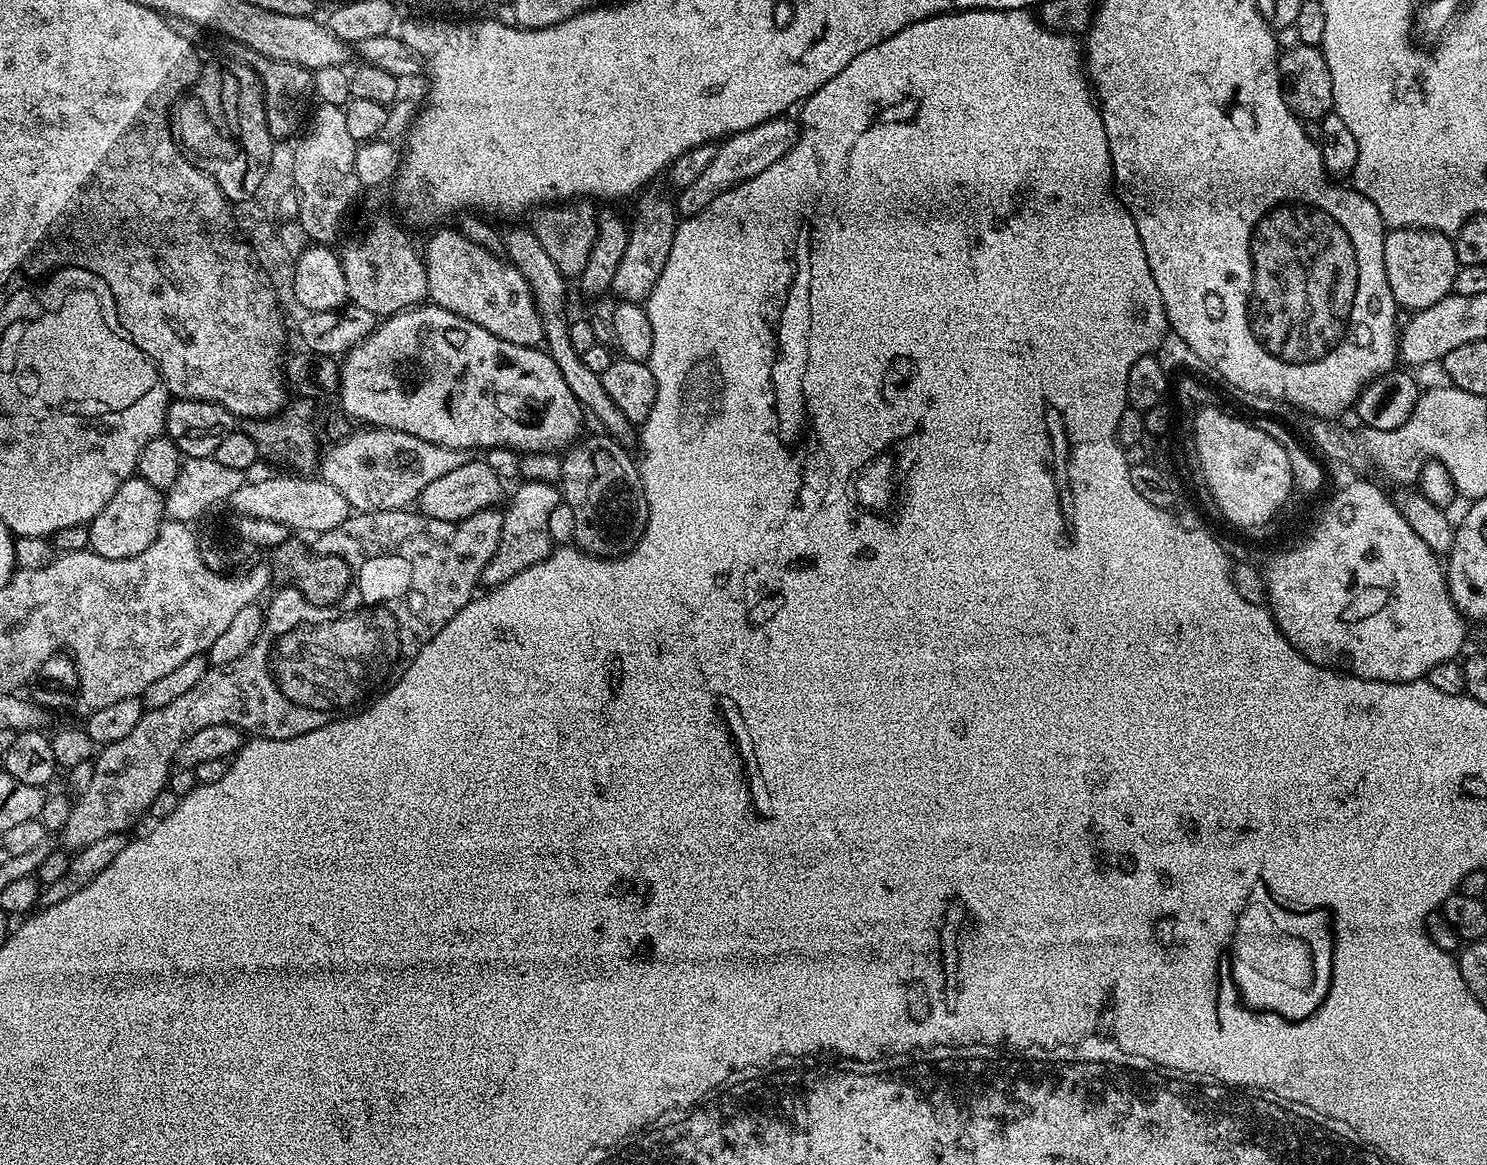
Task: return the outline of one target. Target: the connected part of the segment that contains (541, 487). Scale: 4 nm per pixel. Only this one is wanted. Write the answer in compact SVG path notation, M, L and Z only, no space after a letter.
M524 480L521 488L512 496L508 508L503 509L504 521L502 534L498 538L498 550L494 550L494 558L482 570L480 584L491 590L506 586L513 580L514 574L522 574L522 570L530 570L530 566L538 566L554 551L552 544L552 515L556 507L561 507L562 493L556 484Z

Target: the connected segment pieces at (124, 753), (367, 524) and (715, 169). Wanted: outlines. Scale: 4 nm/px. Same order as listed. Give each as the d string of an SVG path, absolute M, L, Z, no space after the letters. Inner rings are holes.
M285 587L278 591L265 609L263 628L254 646L245 656L234 658L226 666L209 667L198 686L190 686L170 706L147 709L126 738L103 745L95 753L94 778L86 792L78 796L64 824L65 849L79 850L110 834L127 833L127 828L145 819L151 802L169 783L168 771L174 768L173 761L182 742L205 726L229 724L256 738L289 740L314 730L314 726L321 728L353 715L346 706L328 708L328 696L312 702L312 696L306 700L308 696L304 692L286 692L286 680L278 676L276 668L276 662L280 664L280 643L285 637L314 632L315 626L322 623L322 610L303 598L298 590Z
M397 510L395 512L356 512L349 515L347 520L333 529L319 533L315 537L315 551L322 554L332 554L332 550L338 550L342 546L342 556L350 554L354 556L360 550L360 556L364 558L366 554L370 556L372 552L390 552L396 558L406 562L408 566L408 586L406 591L414 591L416 588L416 524L420 524L421 513L416 510ZM340 540L350 540L350 542L341 542ZM354 540L354 542L352 542Z
M788 119L767 120L750 130L736 132L733 136L727 137L719 145L718 154L711 160L710 166L695 179L694 184L679 189L680 200L675 201L677 213L684 218L697 216L715 196L729 192L737 184L746 182L762 174L762 170L774 166L774 162L781 160L796 144L798 124L795 119L792 119L793 121Z

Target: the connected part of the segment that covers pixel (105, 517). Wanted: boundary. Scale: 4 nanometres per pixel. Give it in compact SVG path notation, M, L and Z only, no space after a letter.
M133 478L122 482L118 494L114 494L114 498L110 498L110 502L106 502L106 506L102 506L102 510L87 525L91 551L97 552L102 558L134 558L134 554L142 554L142 550L146 550L146 546L158 538L158 530L166 519L164 497L165 493L159 492L145 480Z

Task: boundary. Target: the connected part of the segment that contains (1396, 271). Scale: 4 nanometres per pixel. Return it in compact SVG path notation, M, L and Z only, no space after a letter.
M1394 228L1385 235L1386 278L1390 282L1390 294L1394 294L1401 309L1409 308L1409 313L1418 313L1453 291L1461 265L1452 241L1451 235L1432 232L1429 228Z

